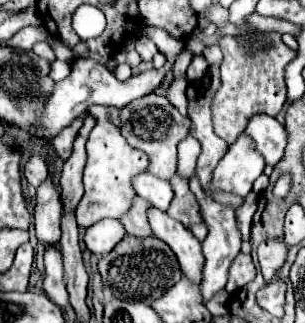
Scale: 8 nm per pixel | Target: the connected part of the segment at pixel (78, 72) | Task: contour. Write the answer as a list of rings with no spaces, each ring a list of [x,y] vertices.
[[[73,59],[71,61],[71,75],[55,85],[55,91],[49,97],[45,111],[39,119],[39,127],[47,129],[55,137],[55,135],[59,135],[59,131],[63,127],[67,127],[83,111],[87,111],[89,105],[115,105],[121,109],[121,107],[129,105],[131,101],[153,93],[153,89],[159,87],[161,81],[165,79],[167,71],[171,71],[171,67],[173,67],[173,63],[165,61],[165,65],[161,69],[147,69],[147,71],[141,71],[137,75],[131,75],[127,81],[117,81],[115,75],[99,63],[95,63],[91,59]]]

